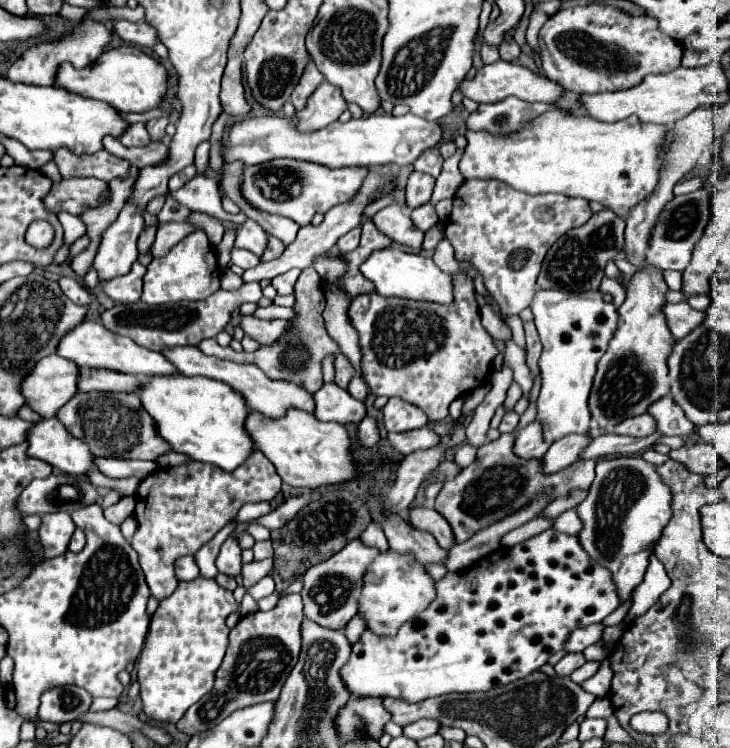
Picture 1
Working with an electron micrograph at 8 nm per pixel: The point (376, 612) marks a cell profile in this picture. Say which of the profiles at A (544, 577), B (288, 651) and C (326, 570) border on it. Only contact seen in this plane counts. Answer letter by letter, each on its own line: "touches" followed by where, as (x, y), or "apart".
A: touches (407, 619)
B: apart
C: touches (362, 579)

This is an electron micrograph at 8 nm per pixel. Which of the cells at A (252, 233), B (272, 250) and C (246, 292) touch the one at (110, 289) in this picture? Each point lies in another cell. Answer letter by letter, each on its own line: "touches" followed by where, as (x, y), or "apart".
A: apart
B: apart
C: touches (128, 302)

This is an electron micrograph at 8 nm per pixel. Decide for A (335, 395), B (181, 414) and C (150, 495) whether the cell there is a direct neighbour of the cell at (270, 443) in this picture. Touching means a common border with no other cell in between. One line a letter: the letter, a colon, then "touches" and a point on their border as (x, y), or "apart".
A: touches (326, 421)
B: touches (245, 430)
C: touches (271, 462)

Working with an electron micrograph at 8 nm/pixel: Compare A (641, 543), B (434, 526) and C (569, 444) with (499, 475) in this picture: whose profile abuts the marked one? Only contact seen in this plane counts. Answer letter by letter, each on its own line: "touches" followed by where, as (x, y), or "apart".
A: touches (594, 476)
B: touches (446, 521)
C: touches (559, 469)

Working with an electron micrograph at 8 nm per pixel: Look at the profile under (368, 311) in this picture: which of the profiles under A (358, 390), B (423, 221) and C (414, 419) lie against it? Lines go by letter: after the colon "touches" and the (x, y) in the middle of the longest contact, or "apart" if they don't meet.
A: touches (367, 385)
B: apart
C: touches (412, 404)

